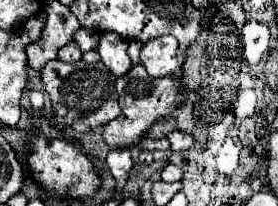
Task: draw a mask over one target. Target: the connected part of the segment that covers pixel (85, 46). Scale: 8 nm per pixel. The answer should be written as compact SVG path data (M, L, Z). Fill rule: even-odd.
M79 29L75 35L73 35L73 41L79 43L81 51L89 51L89 49L97 49L99 45L99 33L93 31L93 29Z

